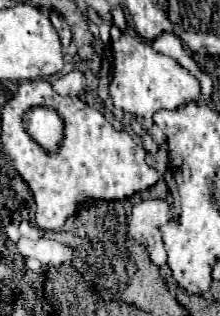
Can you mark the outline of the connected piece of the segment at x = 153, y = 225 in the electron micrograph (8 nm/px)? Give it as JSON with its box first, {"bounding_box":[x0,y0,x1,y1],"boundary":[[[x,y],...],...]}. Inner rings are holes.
{"bounding_box":[129,201,171,265],"boundary":[[[141,201],[131,209],[129,237],[147,247],[149,259],[155,265],[165,265],[165,247],[161,245],[159,225],[169,219],[171,207],[167,201]]]}

